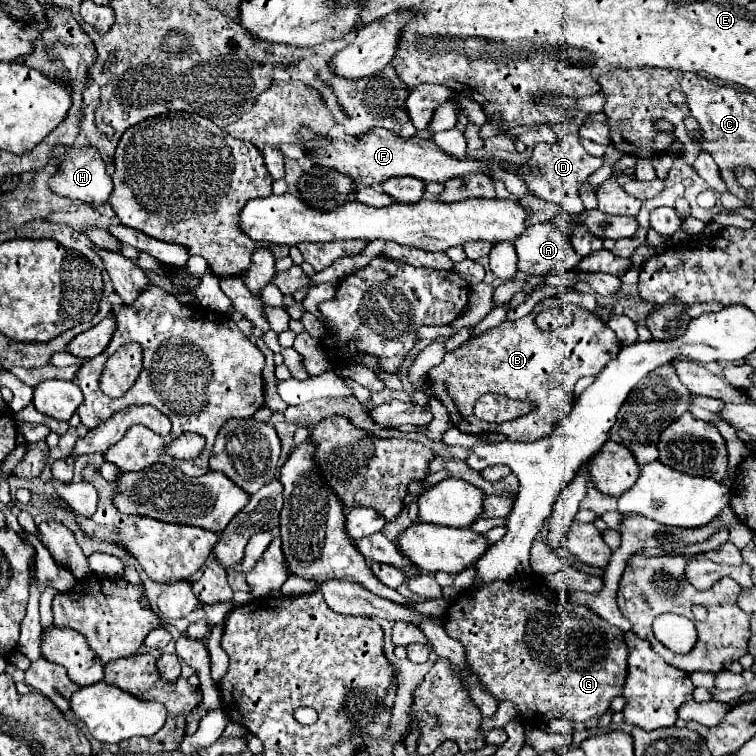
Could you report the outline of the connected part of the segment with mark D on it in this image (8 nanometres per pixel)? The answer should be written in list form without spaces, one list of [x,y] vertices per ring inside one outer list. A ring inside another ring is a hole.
[[[578,134],[565,137],[568,138],[560,139],[560,144],[536,144],[532,158],[522,164],[524,168],[520,170],[520,178],[526,182],[528,190],[532,190],[536,196],[558,204],[562,210],[570,214],[580,214],[584,212],[584,206],[578,196],[578,188],[590,174],[594,174],[602,166],[602,158],[590,156],[582,148]]]

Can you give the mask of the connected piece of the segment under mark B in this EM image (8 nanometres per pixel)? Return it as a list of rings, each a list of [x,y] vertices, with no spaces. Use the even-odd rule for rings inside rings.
[[[558,297],[546,298],[538,302],[524,318],[512,322],[508,320],[464,342],[456,350],[448,352],[444,360],[430,370],[430,396],[442,402],[456,428],[468,434],[502,432],[508,436],[508,440],[538,440],[540,436],[552,432],[552,424],[562,420],[572,410],[576,380],[588,374],[598,374],[612,358],[618,356],[622,344],[618,342],[616,334],[604,320],[598,318],[596,312],[584,308],[572,306],[574,322],[568,328],[560,328],[552,334],[540,332],[534,324],[534,316],[542,310],[558,306],[562,306]],[[486,392],[502,394],[514,400],[526,400],[532,402],[534,408],[526,416],[510,422],[482,422],[472,410],[474,402]]]

